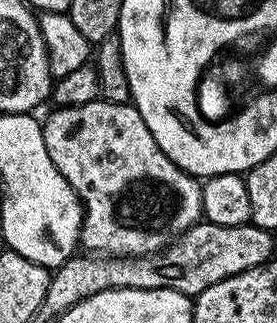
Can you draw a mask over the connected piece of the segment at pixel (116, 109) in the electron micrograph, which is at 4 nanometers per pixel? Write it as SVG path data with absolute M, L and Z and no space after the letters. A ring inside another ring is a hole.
M100 97L85 105L73 105L72 107L61 107L52 110L52 115L48 119L42 120L43 136L45 137L45 149L49 149L49 161L65 177L65 181L79 195L79 202L82 203L83 213L83 233L81 236L81 247L84 252L94 253L99 257L114 257L117 259L134 259L145 255L157 255L165 247L171 246L179 236L184 235L194 223L200 222L203 206L201 205L201 193L203 192L200 180L196 176L185 173L153 141L153 133L149 133L149 125L141 121L141 113L131 103L109 103Z

